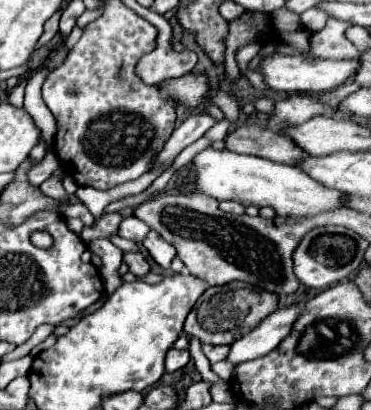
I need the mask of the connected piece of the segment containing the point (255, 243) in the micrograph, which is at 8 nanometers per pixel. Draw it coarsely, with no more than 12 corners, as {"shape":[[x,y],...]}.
{"shape":[[200,192],[134,208],[192,276],[280,298],[302,222],[222,212]]}

